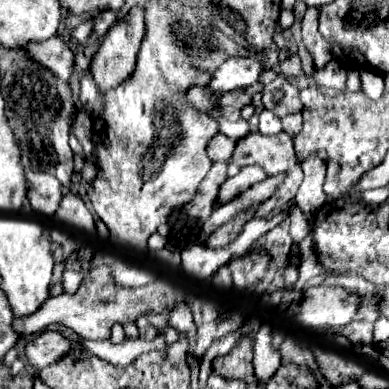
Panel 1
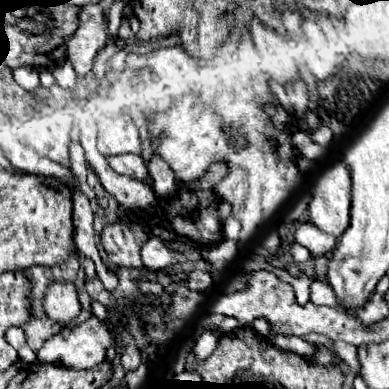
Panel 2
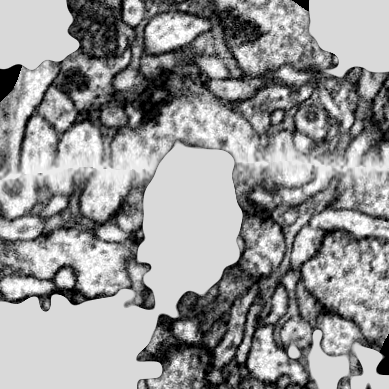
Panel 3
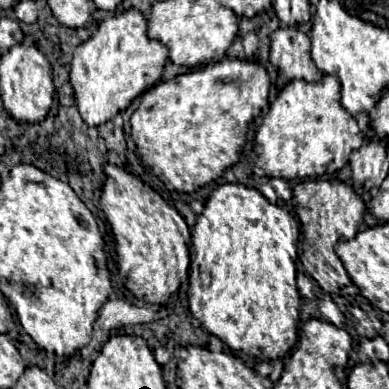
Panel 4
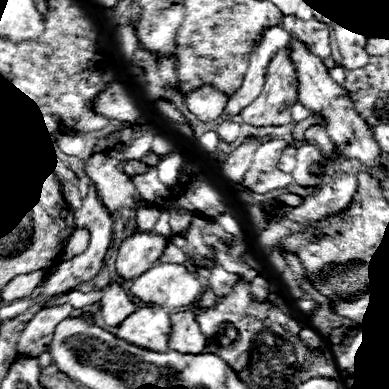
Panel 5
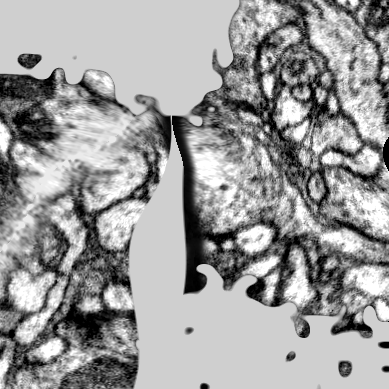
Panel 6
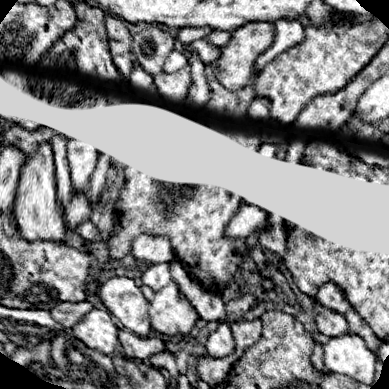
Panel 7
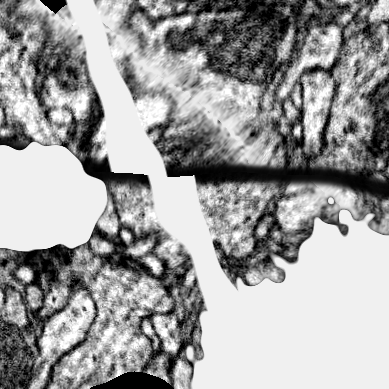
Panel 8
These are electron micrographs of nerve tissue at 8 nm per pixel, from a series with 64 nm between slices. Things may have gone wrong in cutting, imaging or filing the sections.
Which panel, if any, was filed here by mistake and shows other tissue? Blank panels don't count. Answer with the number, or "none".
4

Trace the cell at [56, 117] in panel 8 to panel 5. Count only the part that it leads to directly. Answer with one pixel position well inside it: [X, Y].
[286, 162]

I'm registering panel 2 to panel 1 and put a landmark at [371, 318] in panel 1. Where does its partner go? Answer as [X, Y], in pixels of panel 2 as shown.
[22, 322]

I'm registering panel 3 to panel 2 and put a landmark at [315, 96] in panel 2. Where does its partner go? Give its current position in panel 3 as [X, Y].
[130, 46]

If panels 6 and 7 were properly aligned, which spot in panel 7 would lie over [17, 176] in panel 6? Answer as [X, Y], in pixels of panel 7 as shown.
[78, 333]

